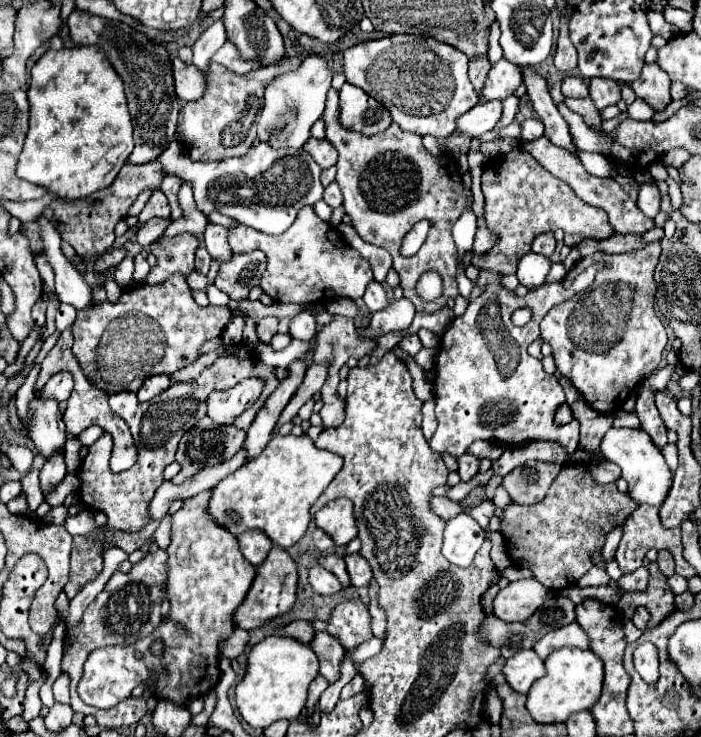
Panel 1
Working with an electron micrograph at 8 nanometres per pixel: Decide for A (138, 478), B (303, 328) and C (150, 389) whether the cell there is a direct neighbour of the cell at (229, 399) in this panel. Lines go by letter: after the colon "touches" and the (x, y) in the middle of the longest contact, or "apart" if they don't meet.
A: touches (234, 386)
B: apart
C: apart

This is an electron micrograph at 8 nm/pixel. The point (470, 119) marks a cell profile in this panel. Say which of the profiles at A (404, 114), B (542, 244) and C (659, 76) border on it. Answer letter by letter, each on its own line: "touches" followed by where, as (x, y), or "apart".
A: touches (464, 112)
B: apart
C: apart

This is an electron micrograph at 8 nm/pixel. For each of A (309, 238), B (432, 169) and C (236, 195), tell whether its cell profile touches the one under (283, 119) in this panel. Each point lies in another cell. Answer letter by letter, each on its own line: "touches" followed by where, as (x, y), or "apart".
A: apart
B: touches (325, 103)
C: touches (280, 147)

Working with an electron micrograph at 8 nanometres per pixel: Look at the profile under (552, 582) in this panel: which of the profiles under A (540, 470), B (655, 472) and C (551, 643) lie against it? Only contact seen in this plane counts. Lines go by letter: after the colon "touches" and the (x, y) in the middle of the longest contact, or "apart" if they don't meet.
A: touches (544, 496)
B: touches (632, 498)
C: apart

